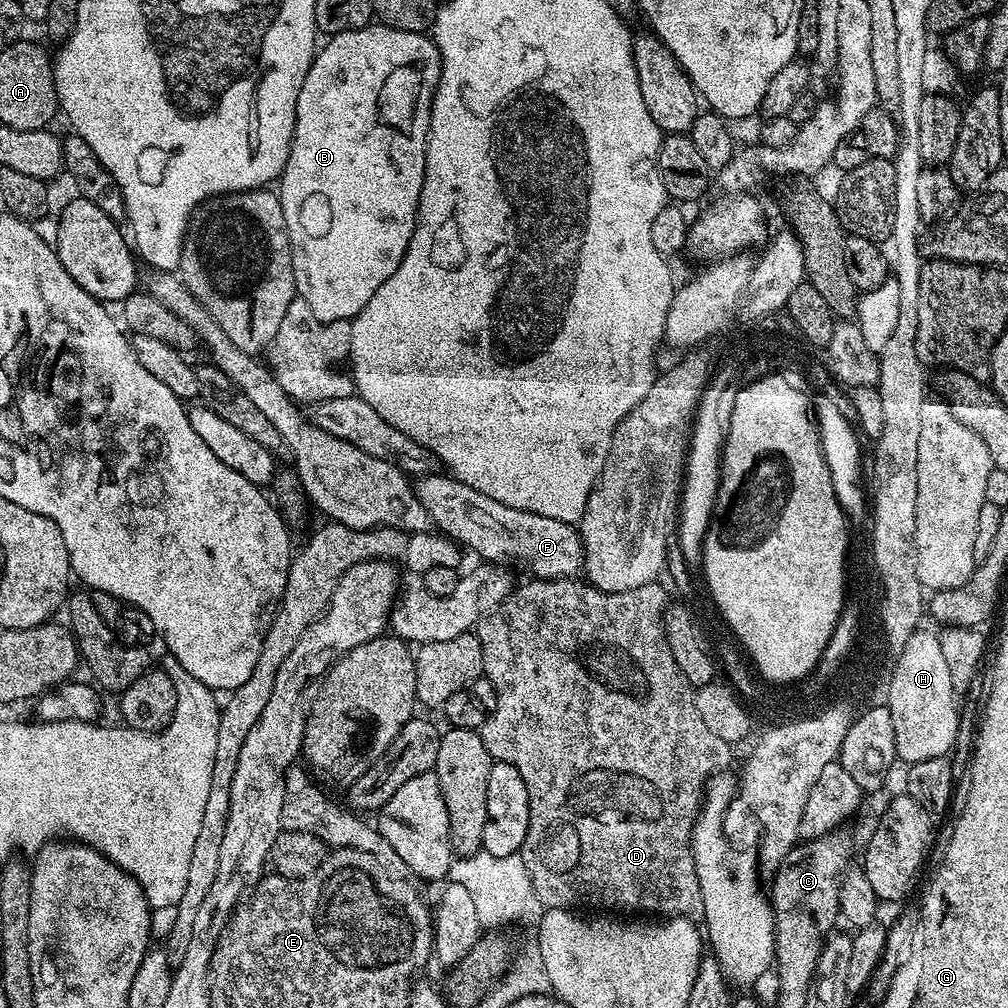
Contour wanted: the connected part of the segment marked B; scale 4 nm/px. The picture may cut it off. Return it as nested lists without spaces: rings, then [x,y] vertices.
[[[373,22],[358,30],[346,30],[327,37],[322,47],[312,60],[310,70],[302,82],[302,90],[298,90],[298,106],[296,107],[296,125],[292,135],[290,154],[286,158],[284,173],[278,181],[278,195],[282,202],[282,214],[286,218],[286,230],[292,247],[294,262],[294,282],[296,295],[314,310],[314,318],[322,322],[352,321],[374,298],[374,290],[398,270],[402,258],[408,249],[410,238],[416,225],[416,211],[422,194],[424,167],[426,166],[426,146],[428,145],[428,127],[432,113],[432,96],[436,93],[436,84],[440,80],[440,55],[431,35],[422,32],[407,32],[392,28],[389,24]]]

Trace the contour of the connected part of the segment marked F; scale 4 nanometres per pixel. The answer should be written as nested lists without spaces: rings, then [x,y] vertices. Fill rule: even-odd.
[[[450,474],[436,475],[419,477],[414,487],[418,502],[422,502],[422,510],[426,510],[433,525],[449,540],[465,549],[473,548],[484,562],[500,562],[503,556],[508,560],[517,560],[532,571],[533,577],[542,580],[557,580],[563,576],[576,578],[581,575],[584,547],[580,533],[573,525],[558,518],[546,518],[542,514],[502,506],[502,502],[494,502],[494,498],[478,494],[474,486],[466,486]]]

